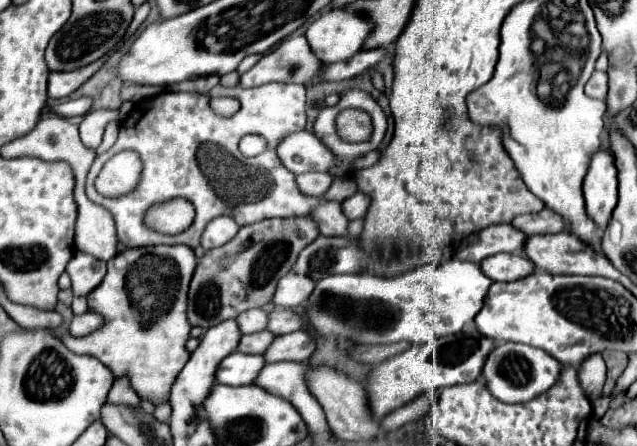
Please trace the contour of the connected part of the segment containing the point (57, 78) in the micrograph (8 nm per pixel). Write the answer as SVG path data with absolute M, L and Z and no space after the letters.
M101 61L89 63L87 67L79 67L75 71L53 71L49 75L49 97L51 99L63 99L69 97L79 85L83 85L87 81L87 77L91 77L97 69L101 67Z

